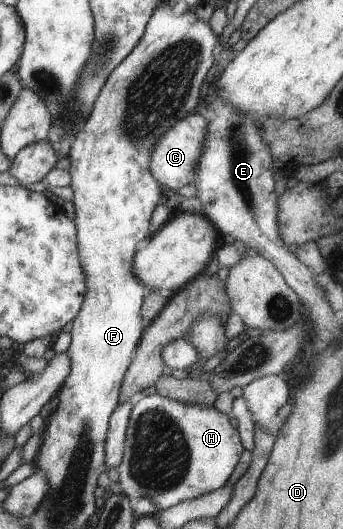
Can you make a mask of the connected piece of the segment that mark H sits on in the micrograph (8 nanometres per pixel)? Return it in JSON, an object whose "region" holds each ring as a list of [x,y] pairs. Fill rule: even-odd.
{"region":[[[160,394],[138,397],[129,413],[123,461],[119,465],[119,482],[123,492],[133,501],[147,497],[156,504],[157,512],[182,504],[226,485],[242,453],[242,441],[228,417],[214,406],[181,402]]]}

